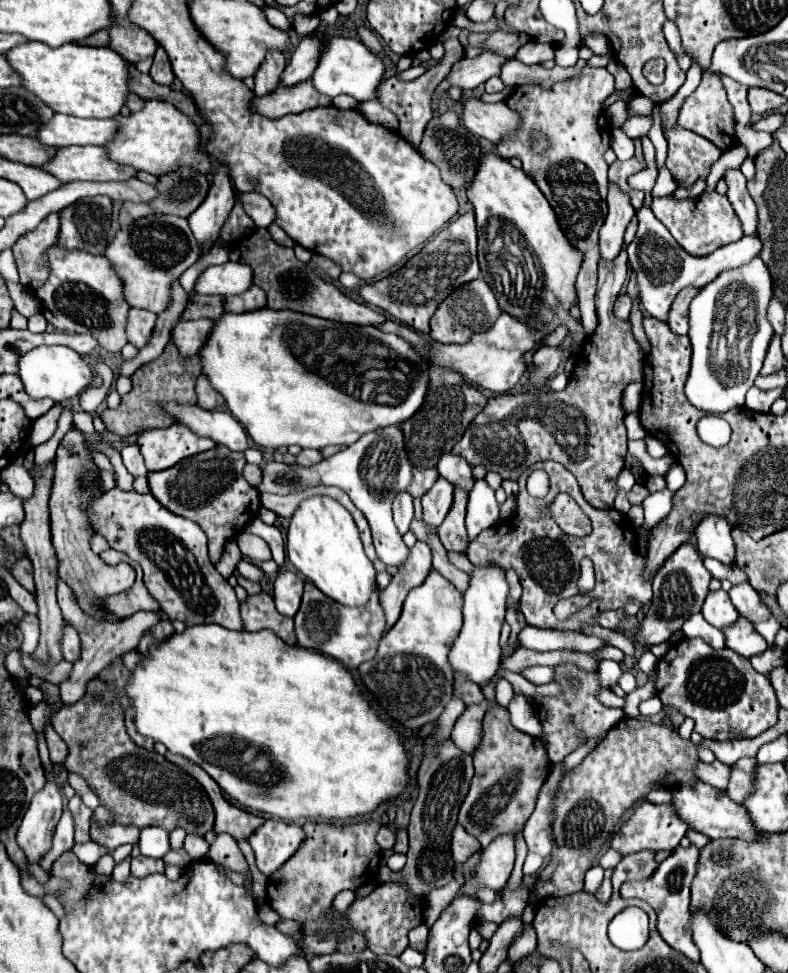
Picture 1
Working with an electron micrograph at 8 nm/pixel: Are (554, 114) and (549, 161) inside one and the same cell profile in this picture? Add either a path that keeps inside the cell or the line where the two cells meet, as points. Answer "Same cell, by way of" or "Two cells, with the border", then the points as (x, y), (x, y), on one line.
Same cell, by way of (558, 139)

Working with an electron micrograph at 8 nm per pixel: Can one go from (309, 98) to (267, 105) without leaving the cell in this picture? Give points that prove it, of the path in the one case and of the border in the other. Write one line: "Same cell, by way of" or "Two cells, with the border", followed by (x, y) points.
Same cell, by way of (287, 97)

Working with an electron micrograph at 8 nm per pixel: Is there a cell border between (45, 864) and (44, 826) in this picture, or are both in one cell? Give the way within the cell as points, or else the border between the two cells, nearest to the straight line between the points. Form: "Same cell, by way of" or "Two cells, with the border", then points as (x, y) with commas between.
Two cells, with the border (38, 863), (40, 862), (40, 859), (43, 858), (51, 849), (52, 839), (54, 836), (56, 826), (60, 821), (62, 812), (66, 808)

